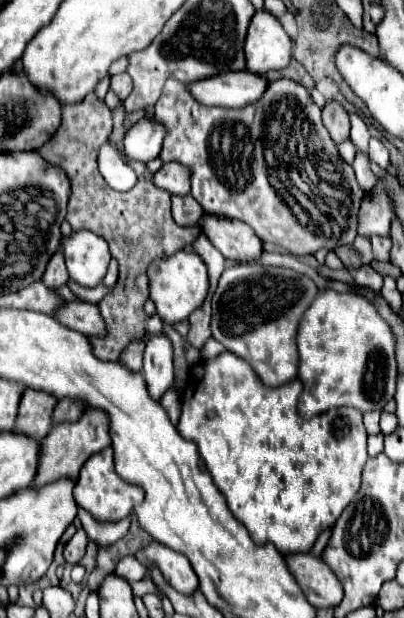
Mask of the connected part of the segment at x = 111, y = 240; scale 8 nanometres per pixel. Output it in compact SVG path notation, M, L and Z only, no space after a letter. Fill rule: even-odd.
M95 93L87 95L77 105L63 105L63 119L53 137L37 149L37 153L53 167L65 171L71 181L71 197L67 207L67 221L73 231L89 229L103 237L113 257L119 261L119 281L113 293L99 301L99 311L107 323L107 337L93 339L95 355L99 359L121 359L131 341L145 337L145 301L149 297L147 269L155 259L165 259L179 249L185 249L201 233L199 229L179 227L171 217L171 195L159 191L151 179L139 179L131 191L113 191L99 173L97 153L113 131L111 109L97 99Z

